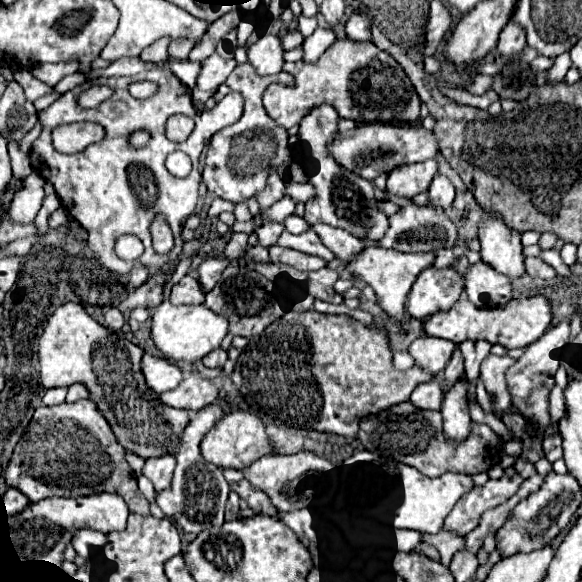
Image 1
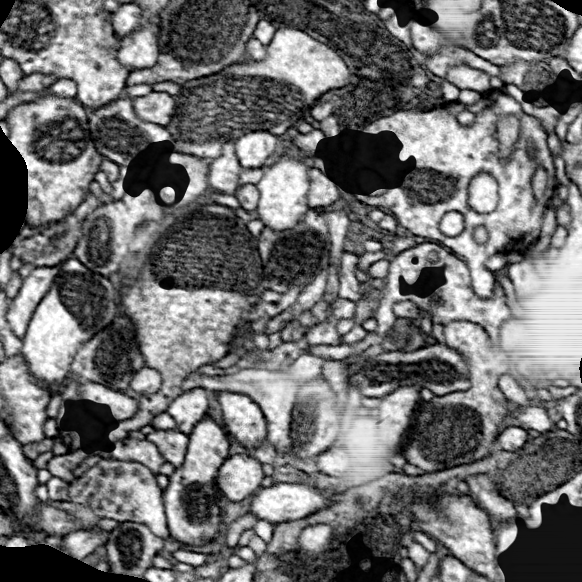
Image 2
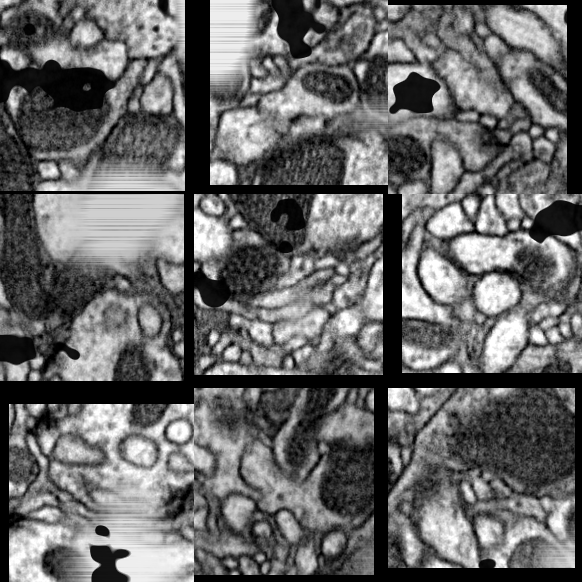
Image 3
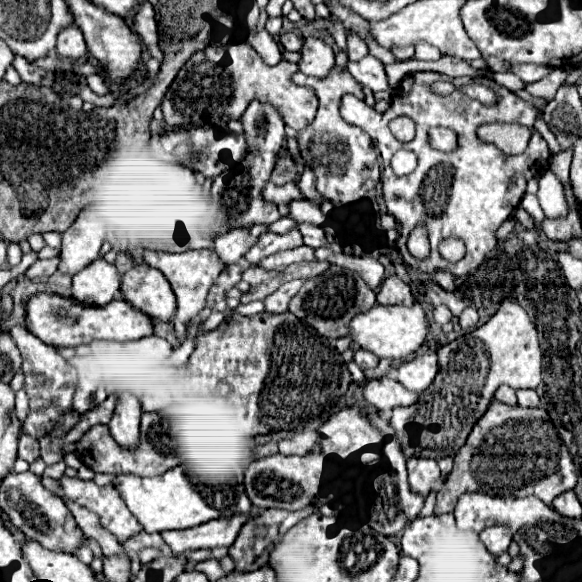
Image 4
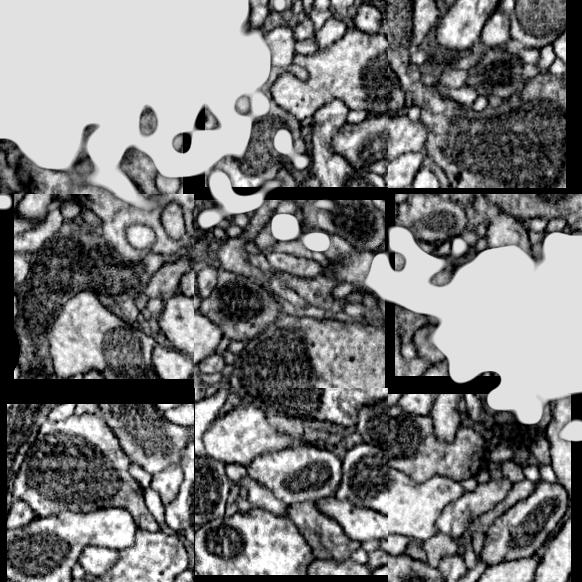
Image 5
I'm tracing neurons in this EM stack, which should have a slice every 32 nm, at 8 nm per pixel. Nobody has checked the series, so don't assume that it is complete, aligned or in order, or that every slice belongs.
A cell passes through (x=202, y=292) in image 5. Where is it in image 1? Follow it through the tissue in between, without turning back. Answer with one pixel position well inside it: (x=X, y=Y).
(x=210, y=271)

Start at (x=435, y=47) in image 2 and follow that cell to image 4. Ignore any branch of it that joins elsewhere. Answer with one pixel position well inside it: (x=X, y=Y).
(x=576, y=246)

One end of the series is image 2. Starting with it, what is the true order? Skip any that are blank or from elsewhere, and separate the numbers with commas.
2, 3, 4, 1, 5

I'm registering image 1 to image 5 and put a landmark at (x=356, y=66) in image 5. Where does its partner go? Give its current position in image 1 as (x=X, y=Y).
(x=345, y=73)

